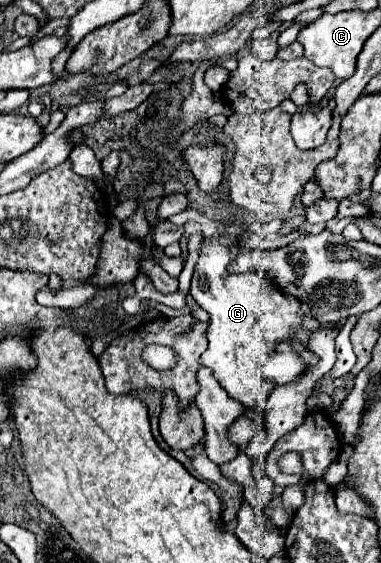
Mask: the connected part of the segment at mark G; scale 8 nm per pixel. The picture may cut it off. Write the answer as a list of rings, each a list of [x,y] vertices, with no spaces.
[[[222,234],[218,238],[204,238],[198,250],[198,262],[194,266],[194,274],[192,274],[192,288],[190,294],[192,298],[210,314],[210,324],[208,324],[208,350],[200,356],[200,364],[208,366],[216,380],[220,382],[220,386],[240,404],[244,404],[248,410],[256,410],[254,420],[260,424],[260,432],[264,432],[264,412],[262,412],[262,404],[268,398],[268,394],[272,392],[272,384],[264,382],[256,376],[254,368],[254,358],[256,354],[266,354],[272,352],[276,348],[278,342],[288,340],[294,332],[300,330],[302,324],[302,316],[298,314],[300,310],[300,300],[286,296],[286,292],[282,292],[274,280],[270,280],[268,276],[258,274],[256,270],[244,272],[244,274],[230,274],[228,268],[230,264],[238,258],[238,254],[242,254],[242,246],[240,246],[242,236],[232,236],[232,234]]]

